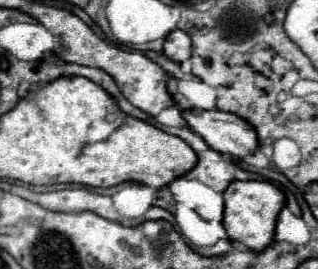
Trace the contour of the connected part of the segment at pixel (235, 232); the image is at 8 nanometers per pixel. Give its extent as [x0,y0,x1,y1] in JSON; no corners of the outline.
[224,181,286,251]

